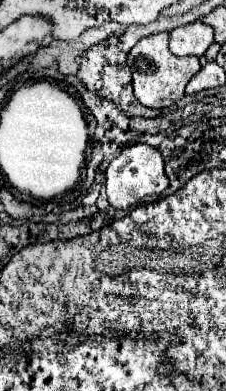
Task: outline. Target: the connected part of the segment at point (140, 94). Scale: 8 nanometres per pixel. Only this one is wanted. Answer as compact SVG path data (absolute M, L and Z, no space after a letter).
M153 34L147 38L141 38L139 44L131 48L127 54L127 66L133 72L133 92L135 98L149 108L171 108L185 96L187 82L201 70L199 58L195 56L173 56L169 50L169 34Z

